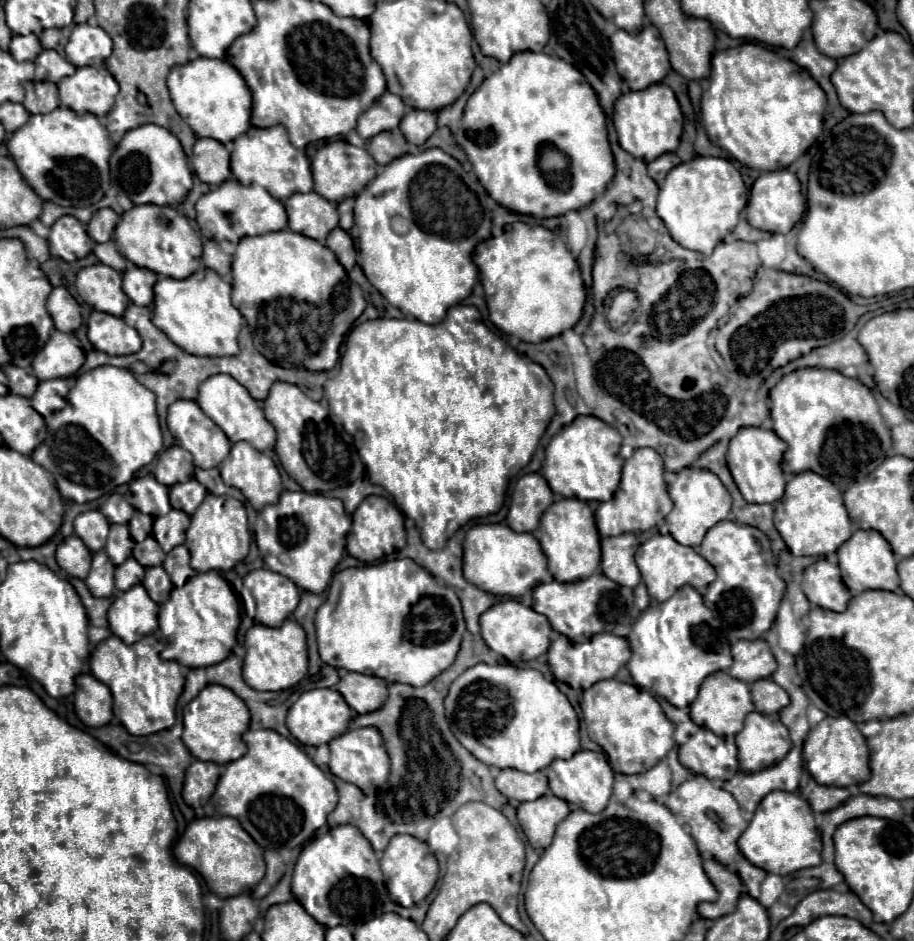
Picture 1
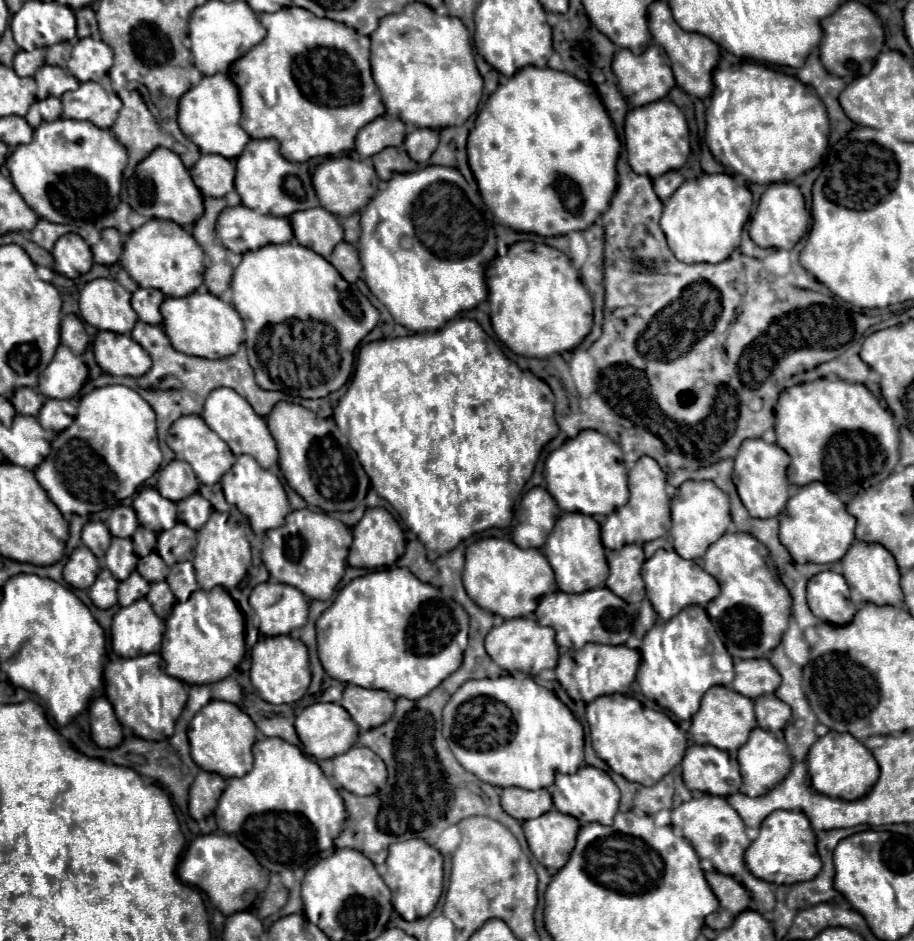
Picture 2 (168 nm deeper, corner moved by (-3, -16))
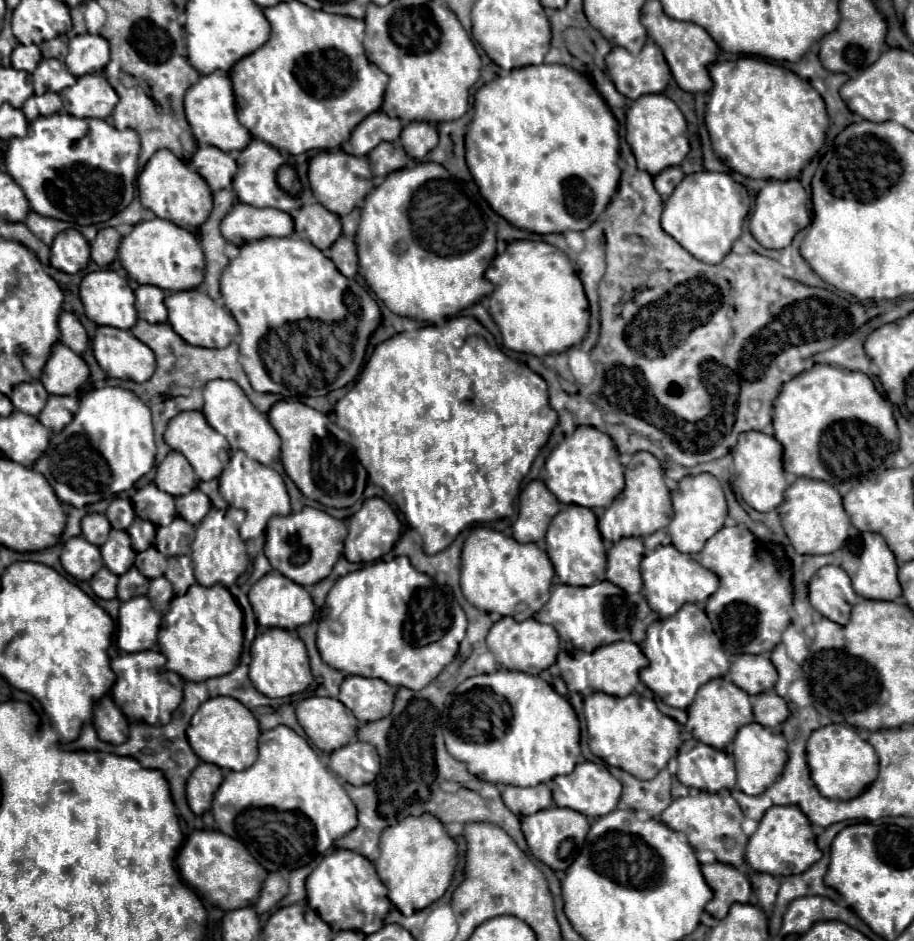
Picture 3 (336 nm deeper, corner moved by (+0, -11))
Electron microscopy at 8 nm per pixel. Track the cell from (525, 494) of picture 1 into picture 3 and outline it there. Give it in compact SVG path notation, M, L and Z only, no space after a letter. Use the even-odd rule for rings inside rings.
M535 479L519 495L519 517L513 523L513 537L519 543L535 543L545 537L545 531L561 509L557 497L545 487L543 481Z

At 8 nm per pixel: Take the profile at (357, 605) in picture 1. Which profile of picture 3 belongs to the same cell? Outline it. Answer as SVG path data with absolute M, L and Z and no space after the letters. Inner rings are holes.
M393 557L391 561L375 561L335 581L325 607L321 609L317 649L321 651L321 659L325 659L325 663L333 669L349 675L379 677L389 685L419 691L429 685L447 663L453 661L459 643L465 637L465 629L467 617L453 599L453 593L449 601L437 583L429 575L417 571L407 557Z

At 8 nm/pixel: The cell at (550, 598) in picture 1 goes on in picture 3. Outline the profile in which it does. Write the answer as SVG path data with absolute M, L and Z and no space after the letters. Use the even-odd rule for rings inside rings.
M601 581L589 587L573 587L557 583L551 587L551 599L545 607L535 615L537 621L549 623L555 627L563 641L573 643L575 649L591 653L601 645L609 645L621 639L629 639L627 625L627 609L629 609L629 625L631 625L631 605L629 595L609 581Z

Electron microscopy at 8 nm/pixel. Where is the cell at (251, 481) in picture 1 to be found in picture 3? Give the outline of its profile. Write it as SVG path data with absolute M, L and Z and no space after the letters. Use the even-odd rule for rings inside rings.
M235 451L231 455L229 467L225 467L225 471L219 477L219 493L229 505L245 511L245 521L241 523L239 533L246 544L249 557L255 557L263 549L265 529L267 529L269 519L275 515L291 513L289 493L283 483L283 477L275 469L271 469L263 463L257 463L255 459L249 459L243 451Z

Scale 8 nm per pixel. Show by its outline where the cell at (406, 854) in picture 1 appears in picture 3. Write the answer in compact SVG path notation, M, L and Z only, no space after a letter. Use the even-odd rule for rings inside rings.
M421 813L419 817L405 817L397 825L385 827L381 833L379 841L379 859L375 861L375 869L383 885L387 887L387 895L391 903L403 913L403 915L413 915L419 909L429 907L433 901L441 899L445 891L449 889L453 875L457 867L457 841L445 831L445 825L431 813Z

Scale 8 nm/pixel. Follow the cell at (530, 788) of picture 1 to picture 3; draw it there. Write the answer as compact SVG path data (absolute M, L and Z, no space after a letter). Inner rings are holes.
M547 785L537 787L503 787L503 803L515 813L515 815L533 815L541 809L547 809L553 805L551 789Z

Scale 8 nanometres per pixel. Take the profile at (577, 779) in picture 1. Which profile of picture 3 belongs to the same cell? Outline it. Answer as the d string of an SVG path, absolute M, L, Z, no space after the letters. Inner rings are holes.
M591 761L579 763L571 775L555 777L547 785L553 791L553 799L557 807L567 807L593 819L611 813L617 807L617 801L621 797L621 783L607 771L605 765L597 765Z

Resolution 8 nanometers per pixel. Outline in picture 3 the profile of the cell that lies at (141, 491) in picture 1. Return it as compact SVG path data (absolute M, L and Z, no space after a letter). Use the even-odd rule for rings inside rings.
M149 483L147 487L139 489L133 497L133 509L135 509L135 515L145 519L145 521L151 521L153 525L161 527L161 525L169 525L173 519L175 519L175 499L157 489L155 483Z

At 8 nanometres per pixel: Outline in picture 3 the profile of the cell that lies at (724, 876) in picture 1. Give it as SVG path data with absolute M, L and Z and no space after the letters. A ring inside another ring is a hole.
M719 861L703 865L701 869L705 875L705 881L713 889L713 899L705 907L707 913L711 913L717 919L723 919L729 913L729 907L733 903L749 903L751 883L745 873ZM707 873L723 873L723 875L707 875Z

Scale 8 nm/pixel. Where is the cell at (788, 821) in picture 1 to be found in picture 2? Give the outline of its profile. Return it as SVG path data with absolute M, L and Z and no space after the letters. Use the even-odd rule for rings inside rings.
M774 810L760 826L758 838L744 852L744 860L748 870L766 882L772 884L796 884L812 880L820 868L820 856L816 852L816 836L814 830L804 816L804 812L792 810Z

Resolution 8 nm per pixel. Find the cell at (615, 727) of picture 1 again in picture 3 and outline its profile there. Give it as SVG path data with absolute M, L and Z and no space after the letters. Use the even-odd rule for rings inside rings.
M593 693L585 697L583 712L591 753L601 757L607 765L619 767L637 779L653 779L667 761L677 755L681 745L679 723L663 715L653 699L645 699L637 693L631 693L625 699Z

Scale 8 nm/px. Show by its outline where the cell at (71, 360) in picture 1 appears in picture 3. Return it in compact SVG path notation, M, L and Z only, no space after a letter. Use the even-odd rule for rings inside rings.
M55 343L43 369L41 383L51 395L75 395L89 379L89 365L63 343Z

